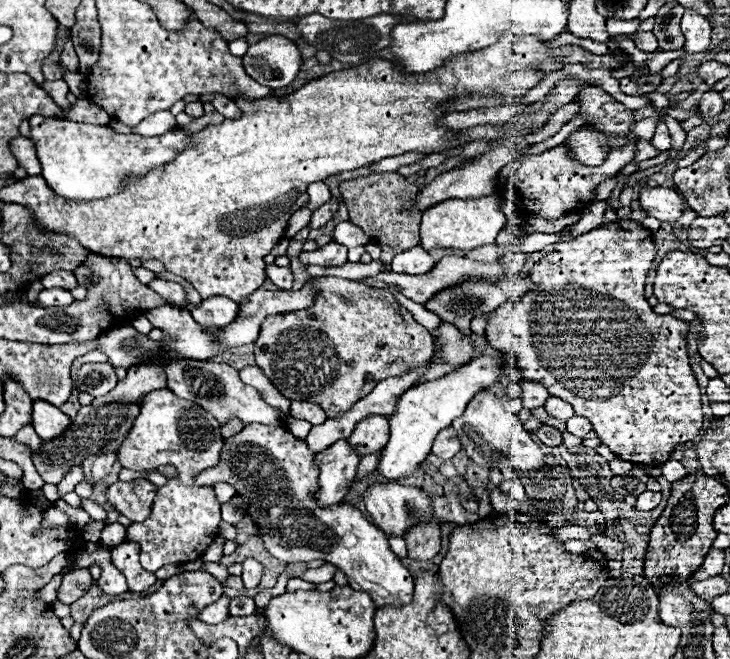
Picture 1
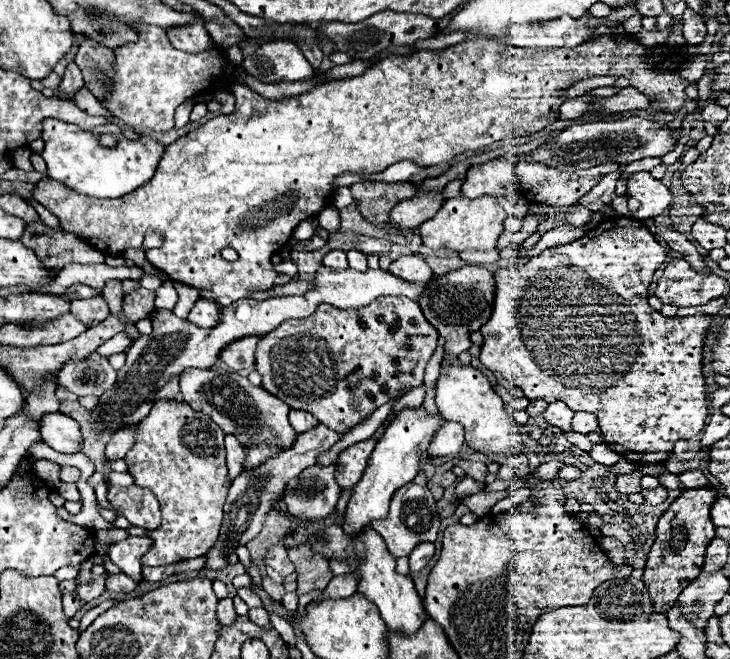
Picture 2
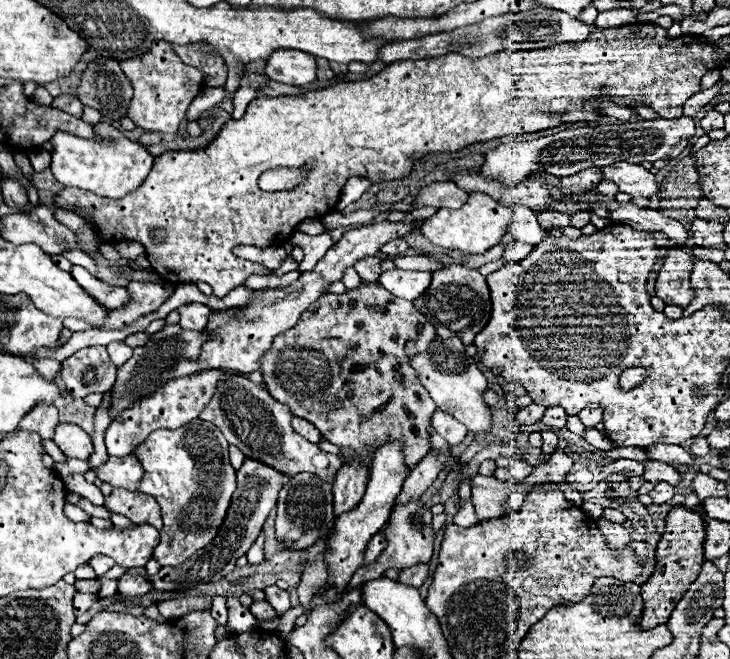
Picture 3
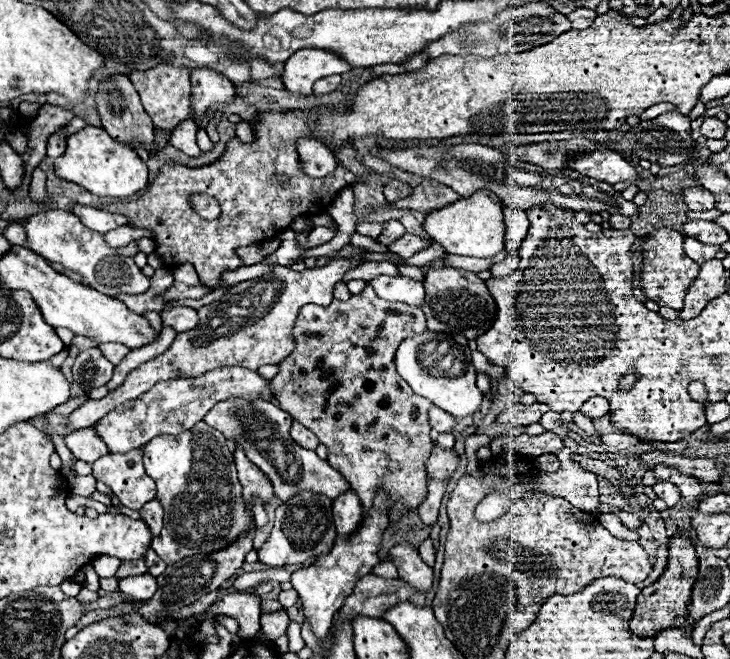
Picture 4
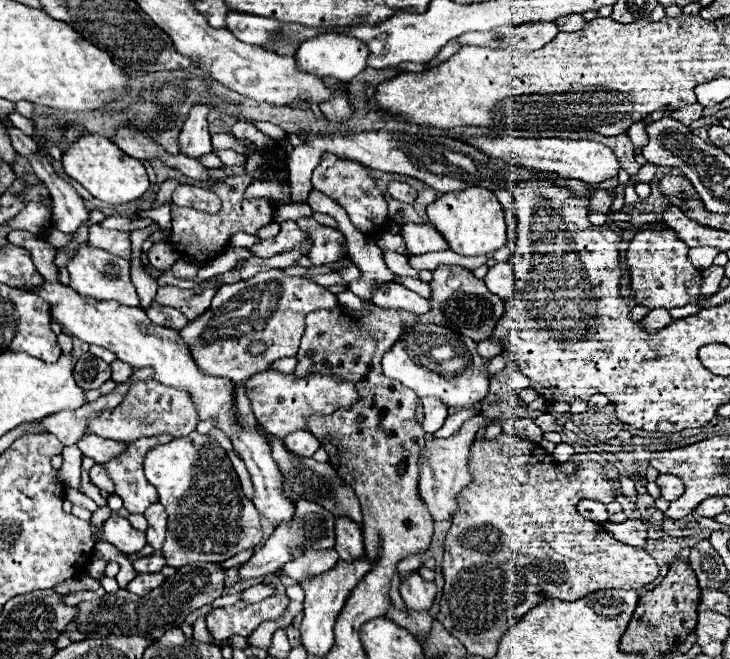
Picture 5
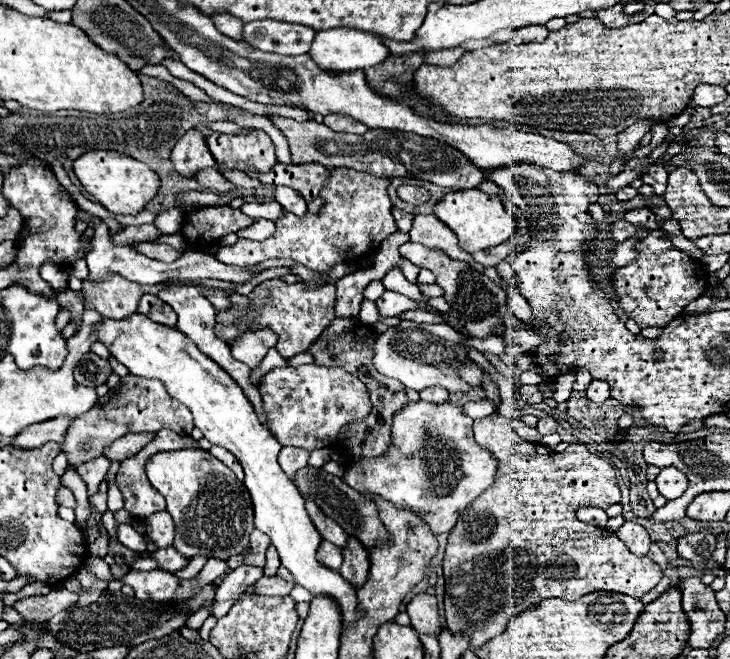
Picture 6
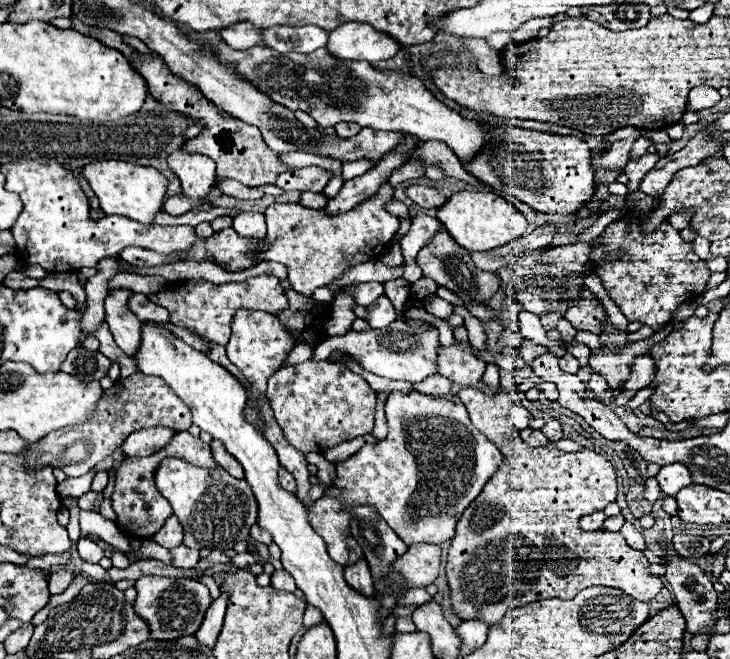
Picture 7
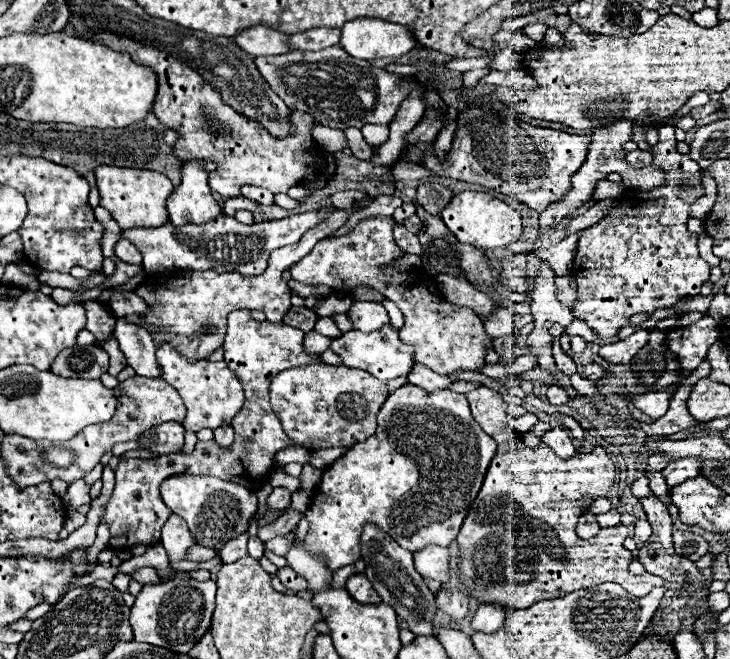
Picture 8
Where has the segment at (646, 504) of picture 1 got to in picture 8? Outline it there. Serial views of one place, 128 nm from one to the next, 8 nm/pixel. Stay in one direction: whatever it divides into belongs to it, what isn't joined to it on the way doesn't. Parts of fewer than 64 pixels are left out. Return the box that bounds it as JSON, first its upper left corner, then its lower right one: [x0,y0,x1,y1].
[664,458,704,488]

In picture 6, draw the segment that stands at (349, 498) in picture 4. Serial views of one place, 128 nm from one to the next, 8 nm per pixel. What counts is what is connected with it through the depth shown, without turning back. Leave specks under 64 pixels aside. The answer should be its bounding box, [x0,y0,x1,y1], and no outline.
[340,536,370,588]

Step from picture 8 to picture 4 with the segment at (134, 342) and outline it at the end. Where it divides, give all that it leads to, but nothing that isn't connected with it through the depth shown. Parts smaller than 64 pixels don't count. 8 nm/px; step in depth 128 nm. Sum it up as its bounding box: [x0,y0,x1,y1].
[22,210,150,294]

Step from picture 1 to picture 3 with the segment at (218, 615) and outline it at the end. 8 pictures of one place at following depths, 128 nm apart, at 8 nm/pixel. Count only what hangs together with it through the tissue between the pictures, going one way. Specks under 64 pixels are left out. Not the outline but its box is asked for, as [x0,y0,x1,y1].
[228,598,260,634]

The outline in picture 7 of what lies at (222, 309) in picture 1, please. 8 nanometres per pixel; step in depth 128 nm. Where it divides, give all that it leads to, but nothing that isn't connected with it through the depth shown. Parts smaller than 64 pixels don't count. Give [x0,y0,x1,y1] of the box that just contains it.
[128,294,168,322]

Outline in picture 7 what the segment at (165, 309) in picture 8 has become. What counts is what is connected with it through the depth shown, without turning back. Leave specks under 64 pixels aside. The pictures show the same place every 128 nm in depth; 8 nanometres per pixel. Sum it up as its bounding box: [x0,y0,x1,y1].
[148,161,425,346]

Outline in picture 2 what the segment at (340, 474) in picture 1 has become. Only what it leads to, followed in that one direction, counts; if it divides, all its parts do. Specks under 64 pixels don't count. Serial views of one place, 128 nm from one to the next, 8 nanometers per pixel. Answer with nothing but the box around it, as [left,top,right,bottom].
[284,466,340,520]

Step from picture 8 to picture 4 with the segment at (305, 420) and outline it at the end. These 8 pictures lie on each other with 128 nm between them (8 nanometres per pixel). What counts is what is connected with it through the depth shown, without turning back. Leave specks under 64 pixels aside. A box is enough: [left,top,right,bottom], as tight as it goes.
[96,368,274,452]

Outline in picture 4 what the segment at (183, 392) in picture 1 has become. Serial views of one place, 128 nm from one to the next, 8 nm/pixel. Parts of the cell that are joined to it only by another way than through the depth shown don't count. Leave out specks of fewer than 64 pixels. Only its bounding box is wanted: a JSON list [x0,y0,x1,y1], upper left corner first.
[204,398,350,502]

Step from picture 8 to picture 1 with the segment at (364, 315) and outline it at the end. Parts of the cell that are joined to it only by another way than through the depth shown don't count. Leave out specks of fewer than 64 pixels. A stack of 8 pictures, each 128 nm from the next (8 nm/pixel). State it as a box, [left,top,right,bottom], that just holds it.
[390,246,436,276]

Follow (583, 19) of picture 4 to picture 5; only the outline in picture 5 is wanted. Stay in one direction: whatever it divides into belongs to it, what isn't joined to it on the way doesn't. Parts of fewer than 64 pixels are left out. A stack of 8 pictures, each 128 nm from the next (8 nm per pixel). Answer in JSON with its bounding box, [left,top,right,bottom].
[556,14,586,32]

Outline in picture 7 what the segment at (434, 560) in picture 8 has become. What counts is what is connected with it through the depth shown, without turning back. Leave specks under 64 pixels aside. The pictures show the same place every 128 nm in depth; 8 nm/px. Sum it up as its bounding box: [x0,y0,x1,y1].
[394,544,440,588]

